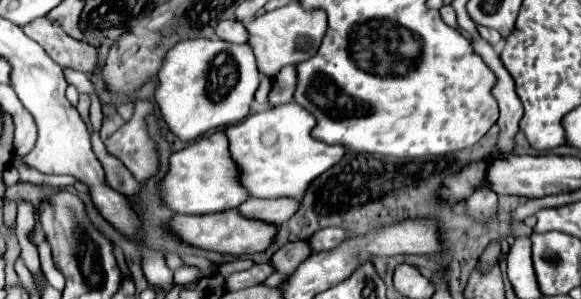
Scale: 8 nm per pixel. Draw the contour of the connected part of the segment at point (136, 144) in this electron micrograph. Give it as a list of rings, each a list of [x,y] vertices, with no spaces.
[[[137,101],[131,121],[127,121],[119,131],[115,131],[107,141],[107,153],[121,159],[123,165],[133,173],[133,177],[143,183],[157,171],[157,151],[155,143],[149,139],[143,117],[151,113],[153,103]]]

